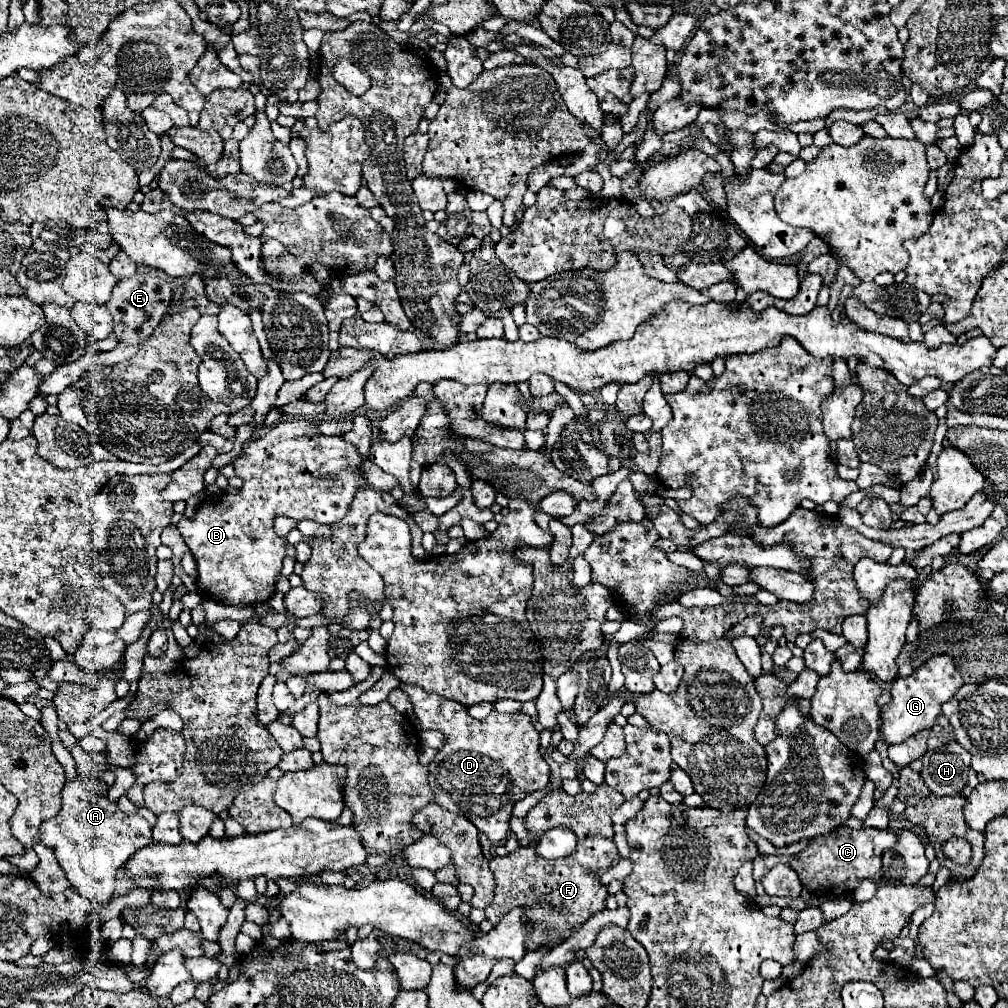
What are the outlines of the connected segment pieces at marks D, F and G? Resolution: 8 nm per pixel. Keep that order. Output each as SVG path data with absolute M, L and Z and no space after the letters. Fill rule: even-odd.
M401 684L399 688L407 694L407 698L413 704L413 712L417 714L417 718L421 722L419 730L439 730L445 734L445 746L437 750L435 758L427 766L427 770L429 770L427 782L429 782L429 788L433 790L433 802L443 806L449 812L469 818L477 826L477 830L483 832L493 846L497 846L499 842L503 842L507 838L507 832L509 832L507 822L511 818L513 806L519 800L523 800L527 794L531 794L535 790L543 790L545 788L543 784L549 782L549 772L545 768L547 762L537 752L539 732L531 724L531 716L527 716L523 712L499 714L493 710L485 720L475 720L467 714L465 706L461 706L459 702L441 698L439 694L429 694L425 690L421 690L421 686Z
M601 784L593 794L579 792L577 796L569 796L563 790L555 790L537 806L533 806L525 817L526 828L532 838L538 838L547 830L564 825L577 836L577 850L569 854L569 858L545 860L533 847L519 847L507 856L493 856L489 866L495 874L495 898L485 908L485 916L491 924L497 924L507 912L515 906L525 906L525 916L533 922L531 940L525 942L527 952L535 952L541 948L549 948L553 944L561 944L567 936L573 934L583 922L589 920L591 914L605 910L605 900L609 896L607 888L595 878L593 870L609 870L615 866L621 856L613 842L613 812L625 802L625 796L611 786ZM537 910L539 916L533 916ZM549 930L549 934L545 932Z
M947 654L931 656L909 678L897 678L891 686L891 702L885 704L881 712L881 738L887 744L901 744L909 736L933 728L941 714L941 704L947 702L961 684L963 678L955 668L953 658Z

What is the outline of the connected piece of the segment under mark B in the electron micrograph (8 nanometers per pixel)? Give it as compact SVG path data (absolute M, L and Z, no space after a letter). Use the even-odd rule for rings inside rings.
M307 420L279 422L267 428L265 436L251 440L241 456L233 462L235 474L243 480L239 494L211 494L205 498L201 508L195 512L193 520L185 516L177 524L189 550L197 560L197 584L199 592L207 600L223 604L259 604L267 602L275 592L277 576L281 574L281 560L285 554L285 538L279 538L273 530L273 520L277 516L289 516L295 520L313 520L319 524L335 524L347 512L361 486L367 478L359 470L361 454L341 436L323 436L317 424Z

